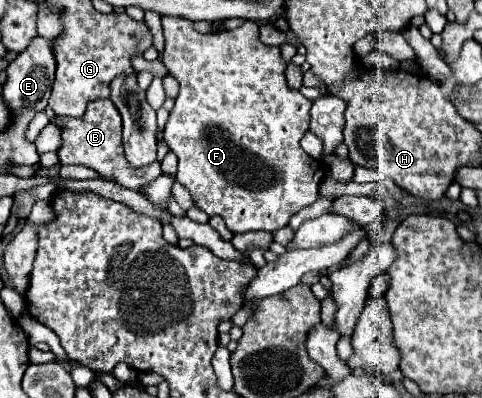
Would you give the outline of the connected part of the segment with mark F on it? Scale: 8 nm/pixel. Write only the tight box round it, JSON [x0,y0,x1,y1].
[161,16,325,234]

